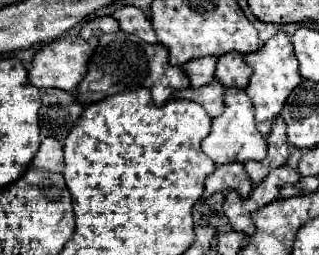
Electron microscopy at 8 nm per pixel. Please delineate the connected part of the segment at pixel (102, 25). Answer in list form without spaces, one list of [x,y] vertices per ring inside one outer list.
[[[95,17],[91,21],[87,21],[81,29],[81,37],[89,39],[93,35],[105,35],[105,33],[115,33],[119,29],[117,21],[113,21],[113,17]]]

